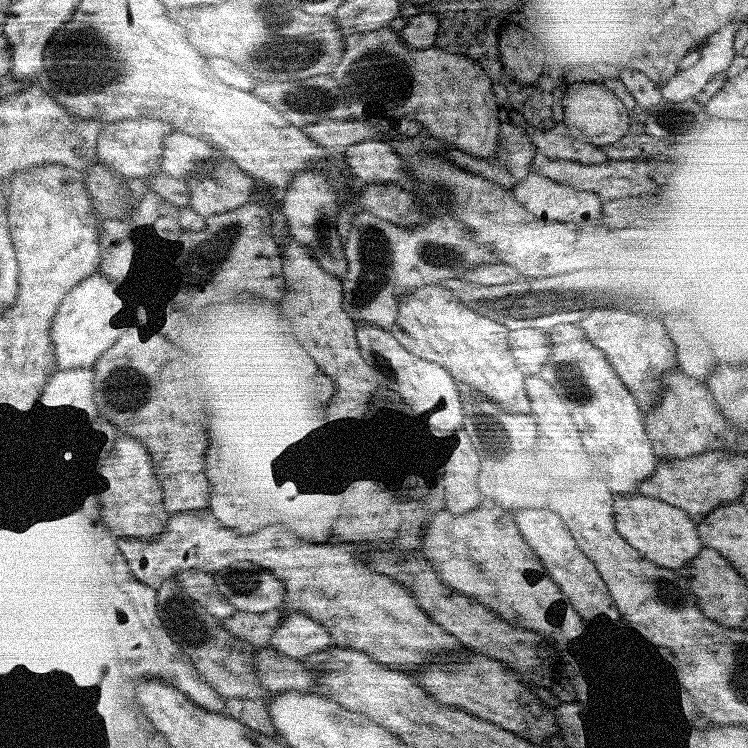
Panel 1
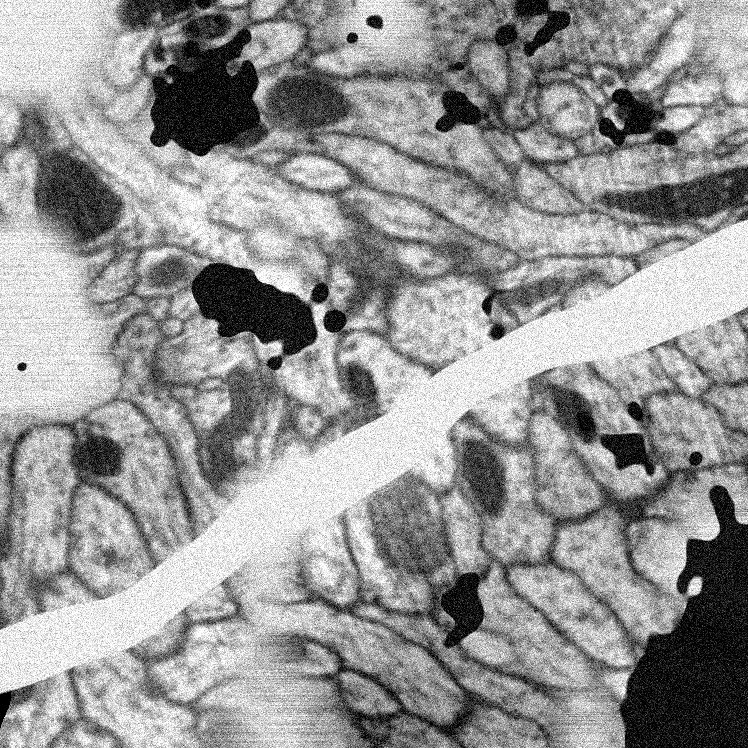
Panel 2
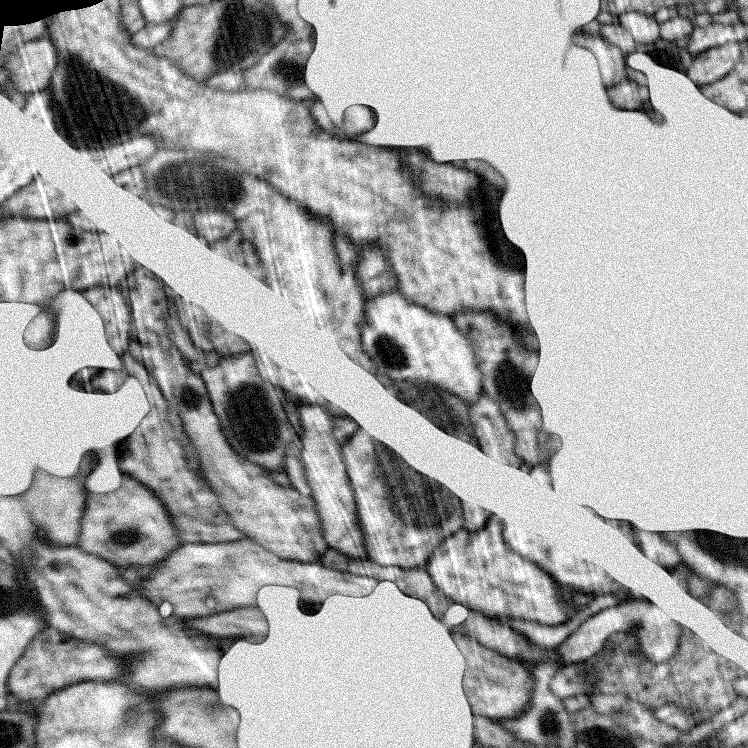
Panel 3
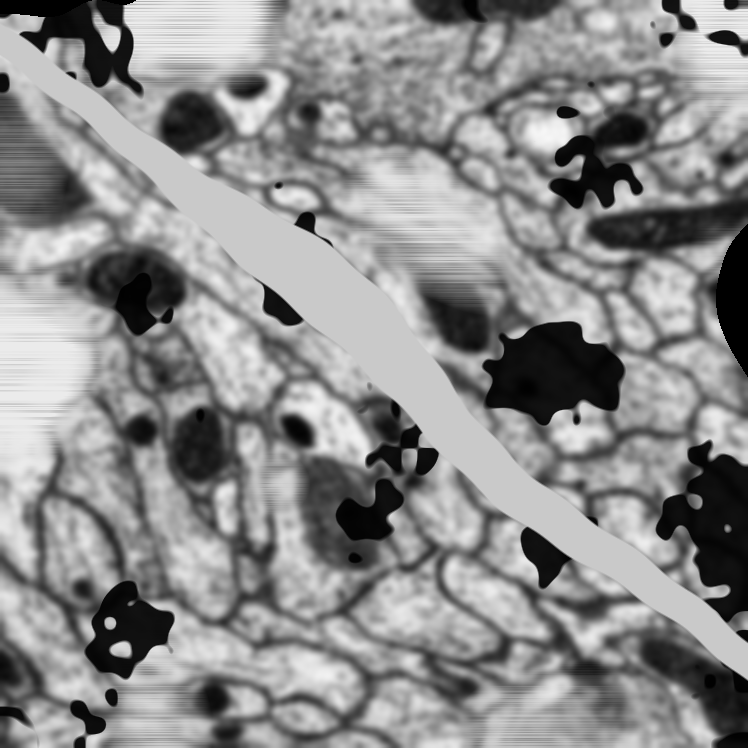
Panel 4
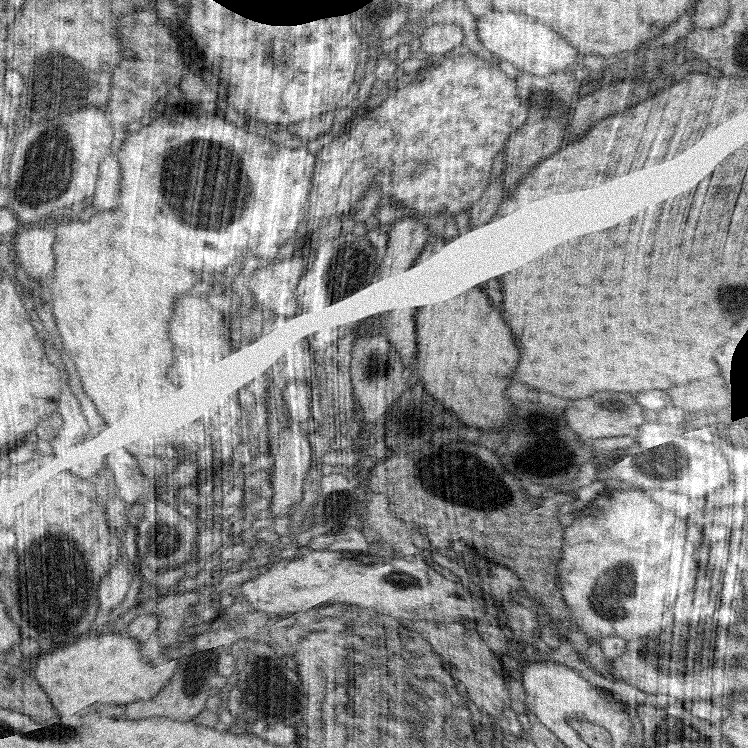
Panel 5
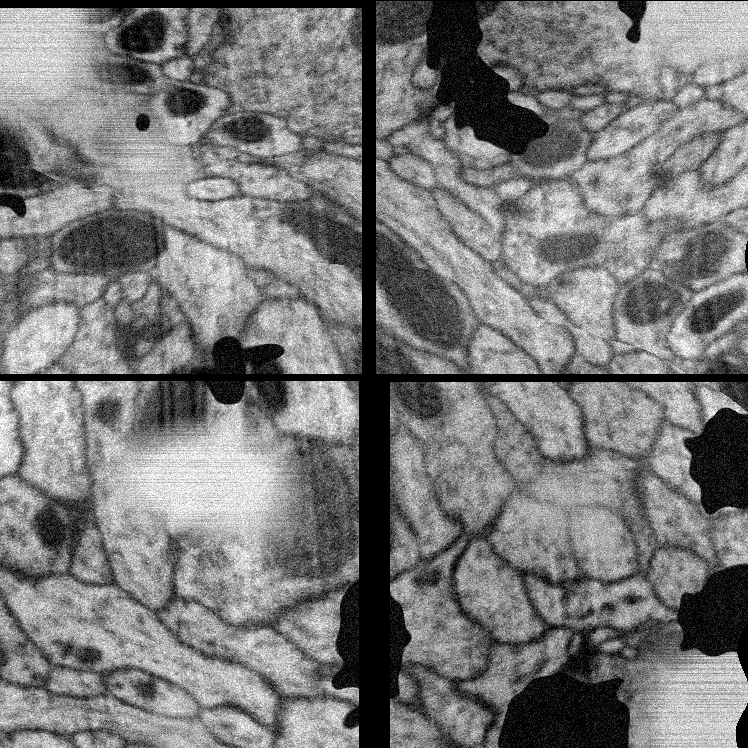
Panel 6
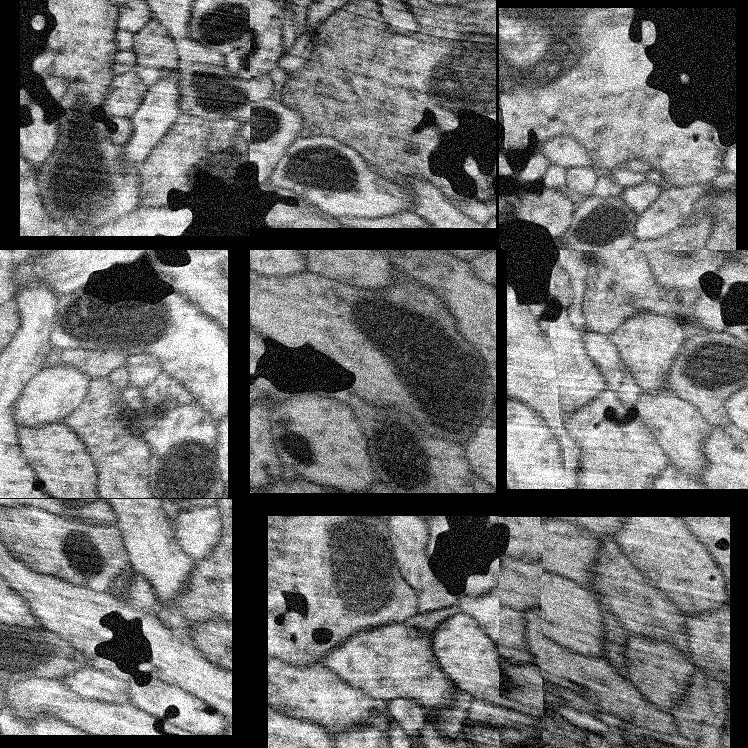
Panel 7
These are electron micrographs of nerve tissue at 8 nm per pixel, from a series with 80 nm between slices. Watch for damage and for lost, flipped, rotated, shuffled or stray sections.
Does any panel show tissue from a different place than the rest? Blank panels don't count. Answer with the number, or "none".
5

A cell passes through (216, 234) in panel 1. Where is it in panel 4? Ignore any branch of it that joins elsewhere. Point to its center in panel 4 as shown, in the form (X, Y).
(172, 360)

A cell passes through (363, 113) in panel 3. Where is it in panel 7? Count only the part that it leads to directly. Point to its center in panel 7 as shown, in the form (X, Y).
(277, 258)

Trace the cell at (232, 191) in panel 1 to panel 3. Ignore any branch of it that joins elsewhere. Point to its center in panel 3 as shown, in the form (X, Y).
(212, 225)

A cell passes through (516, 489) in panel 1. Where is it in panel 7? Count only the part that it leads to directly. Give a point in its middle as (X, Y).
(428, 471)

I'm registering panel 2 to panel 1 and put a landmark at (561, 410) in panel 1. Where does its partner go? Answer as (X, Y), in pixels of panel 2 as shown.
(570, 455)

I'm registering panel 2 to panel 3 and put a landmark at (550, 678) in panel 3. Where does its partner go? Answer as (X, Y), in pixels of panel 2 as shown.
(552, 734)

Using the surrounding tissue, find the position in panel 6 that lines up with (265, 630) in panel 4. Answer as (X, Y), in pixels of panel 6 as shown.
(206, 636)

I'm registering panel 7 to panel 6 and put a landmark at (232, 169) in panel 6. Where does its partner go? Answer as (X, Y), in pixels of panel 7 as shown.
(308, 220)

